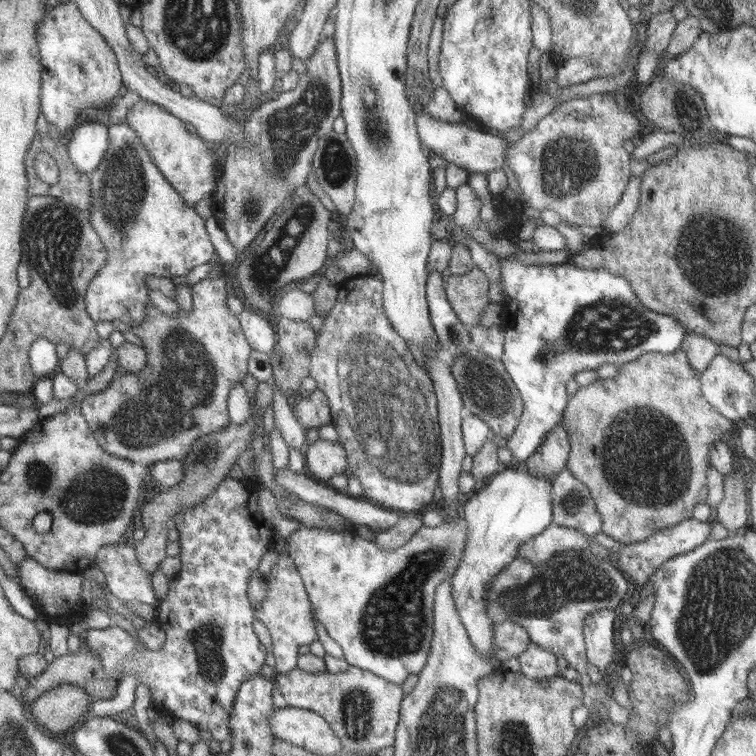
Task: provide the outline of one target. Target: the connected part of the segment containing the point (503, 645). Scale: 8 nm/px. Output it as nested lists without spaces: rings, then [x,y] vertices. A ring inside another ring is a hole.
[[[514,621],[496,624],[494,633],[495,658],[501,662],[522,655],[531,642],[528,631]]]

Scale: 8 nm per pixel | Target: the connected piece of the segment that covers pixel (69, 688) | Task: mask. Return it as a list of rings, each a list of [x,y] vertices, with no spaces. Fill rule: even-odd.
[[[61,684],[30,704],[32,716],[53,734],[60,735],[84,716],[90,716],[94,697],[81,686]]]

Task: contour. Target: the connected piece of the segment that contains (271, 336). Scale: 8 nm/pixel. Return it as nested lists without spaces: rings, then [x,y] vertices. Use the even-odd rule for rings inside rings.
[[[247,307],[239,314],[239,317],[251,348],[270,354],[276,345],[277,334],[274,332],[274,324],[269,320],[269,317]]]

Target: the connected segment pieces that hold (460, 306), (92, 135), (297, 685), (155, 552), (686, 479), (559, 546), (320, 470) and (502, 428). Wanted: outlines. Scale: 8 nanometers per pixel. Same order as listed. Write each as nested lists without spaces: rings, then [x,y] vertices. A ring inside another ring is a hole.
[[[478,267],[462,275],[447,274],[445,293],[458,318],[467,326],[478,325],[478,318],[488,306],[488,277]]]
[[[86,121],[72,130],[71,139],[65,141],[66,150],[74,166],[85,173],[99,168],[110,147],[110,129],[96,121]]]
[[[349,665],[348,669],[340,673],[304,672],[299,666],[294,671],[274,675],[276,686],[280,688],[288,707],[303,708],[319,713],[335,731],[336,736],[343,741],[344,753],[371,753],[388,748],[395,743],[395,731],[398,729],[398,714],[402,714],[402,702],[406,694],[402,691],[402,684],[392,684],[384,677],[376,676],[373,672]]]
[[[252,415],[252,418],[242,425],[231,424],[222,430],[200,435],[192,442],[186,456],[181,459],[184,471],[182,482],[168,490],[155,491],[149,499],[146,499],[141,511],[145,536],[134,546],[139,563],[150,576],[158,569],[160,562],[166,558],[166,544],[169,542],[168,530],[175,526],[175,516],[181,510],[195,506],[197,502],[214,493],[218,485],[230,475],[232,466],[236,464],[242,452],[249,447],[248,444],[253,440],[254,430],[256,430],[256,418]]]
[[[681,349],[672,352],[672,354],[646,353],[632,363],[623,363],[619,366],[618,376],[608,378],[607,380],[598,379],[593,384],[586,387],[580,387],[577,392],[568,398],[568,407],[564,412],[564,428],[567,428],[568,436],[571,439],[570,458],[567,460],[568,470],[576,480],[580,480],[590,490],[595,499],[595,505],[603,519],[603,532],[609,537],[615,538],[623,544],[632,544],[642,542],[650,538],[660,529],[674,527],[682,520],[692,519],[692,510],[696,504],[704,504],[708,498],[706,486],[706,470],[711,467],[708,460],[709,450],[714,442],[721,441],[726,432],[735,430],[737,423],[728,420],[722,413],[714,408],[706,400],[702,391],[702,374],[698,372],[688,361],[687,354]]]
[[[552,524],[534,539],[520,545],[518,557],[530,560],[532,564],[542,564],[559,552],[586,550],[587,546],[589,546],[588,535]]]
[[[318,439],[304,448],[305,461],[310,477],[316,481],[327,481],[334,475],[345,474],[349,468],[347,451],[342,444],[335,441]]]
[[[473,348],[462,357],[447,359],[447,363],[450,374],[454,374],[458,380],[458,388],[462,392],[465,412],[486,421],[494,432],[494,436],[508,439],[520,423],[520,416],[523,414],[522,400],[519,390],[516,389],[501,360],[488,358]],[[468,386],[470,386],[470,394],[468,394]]]

